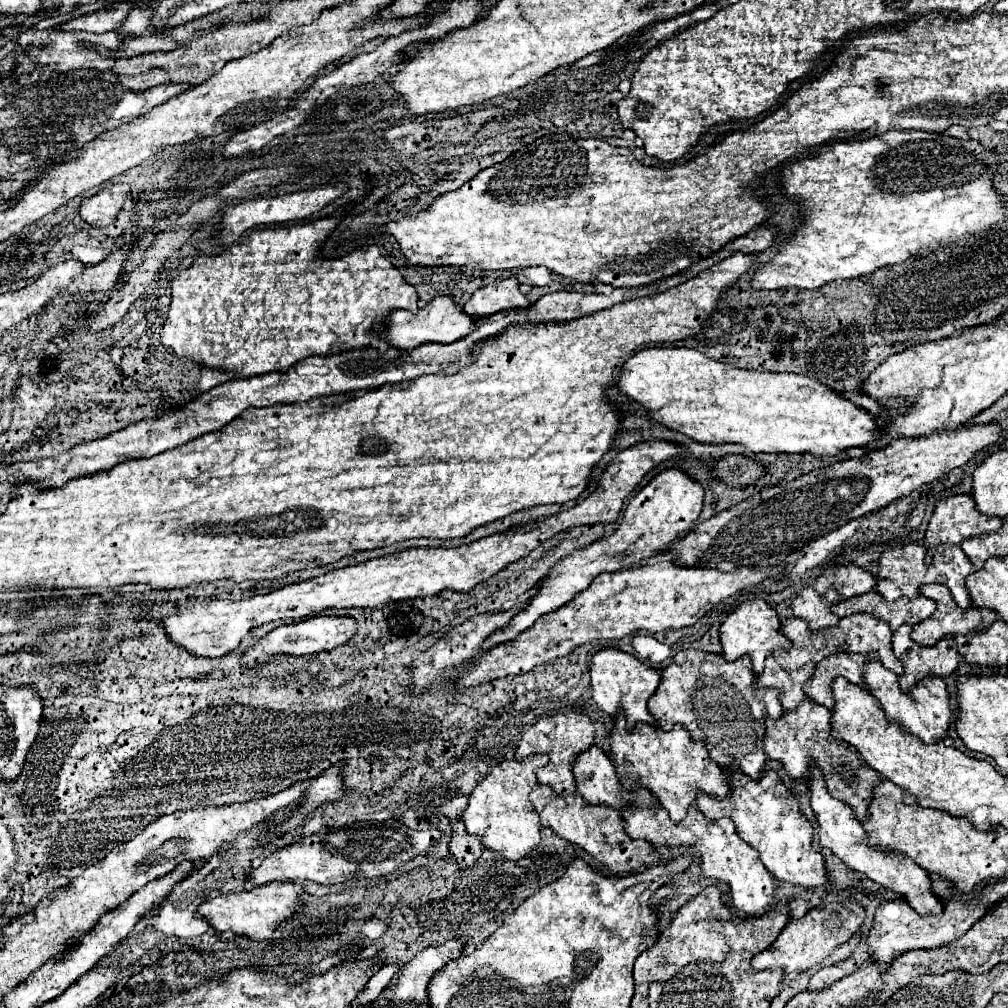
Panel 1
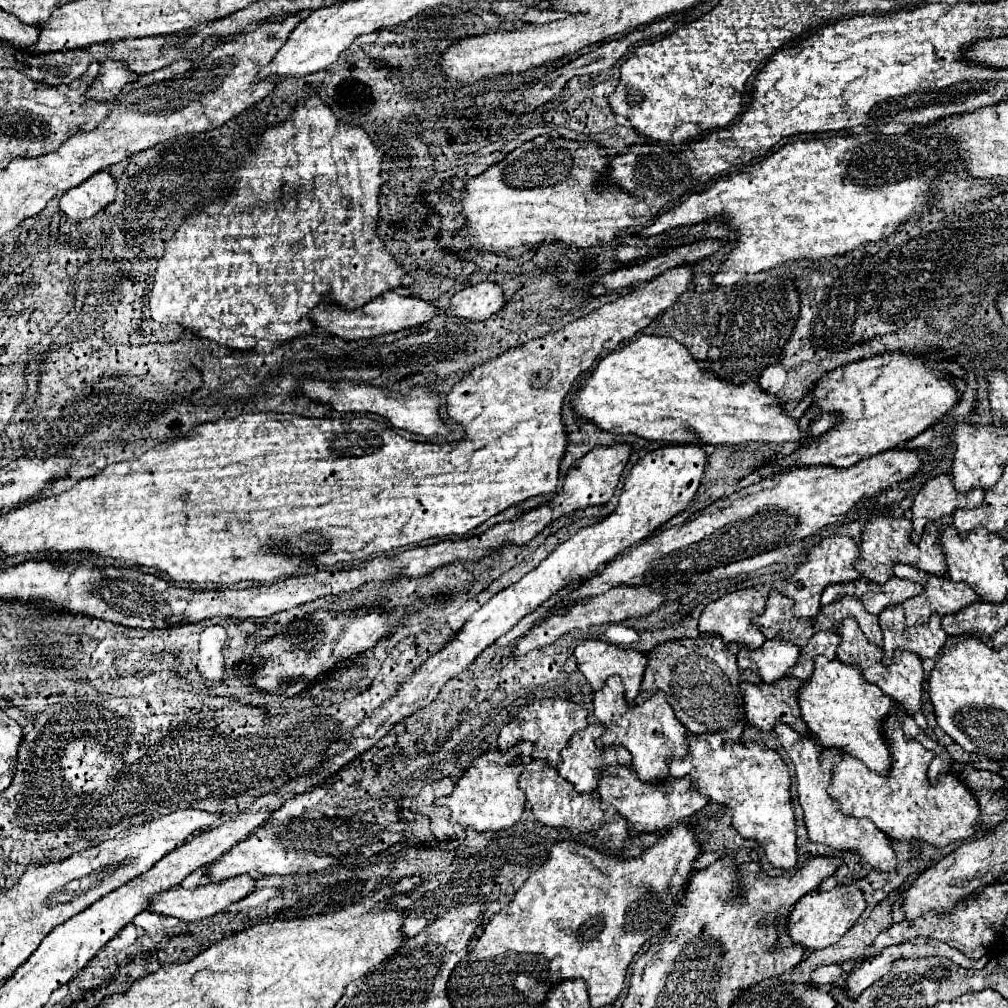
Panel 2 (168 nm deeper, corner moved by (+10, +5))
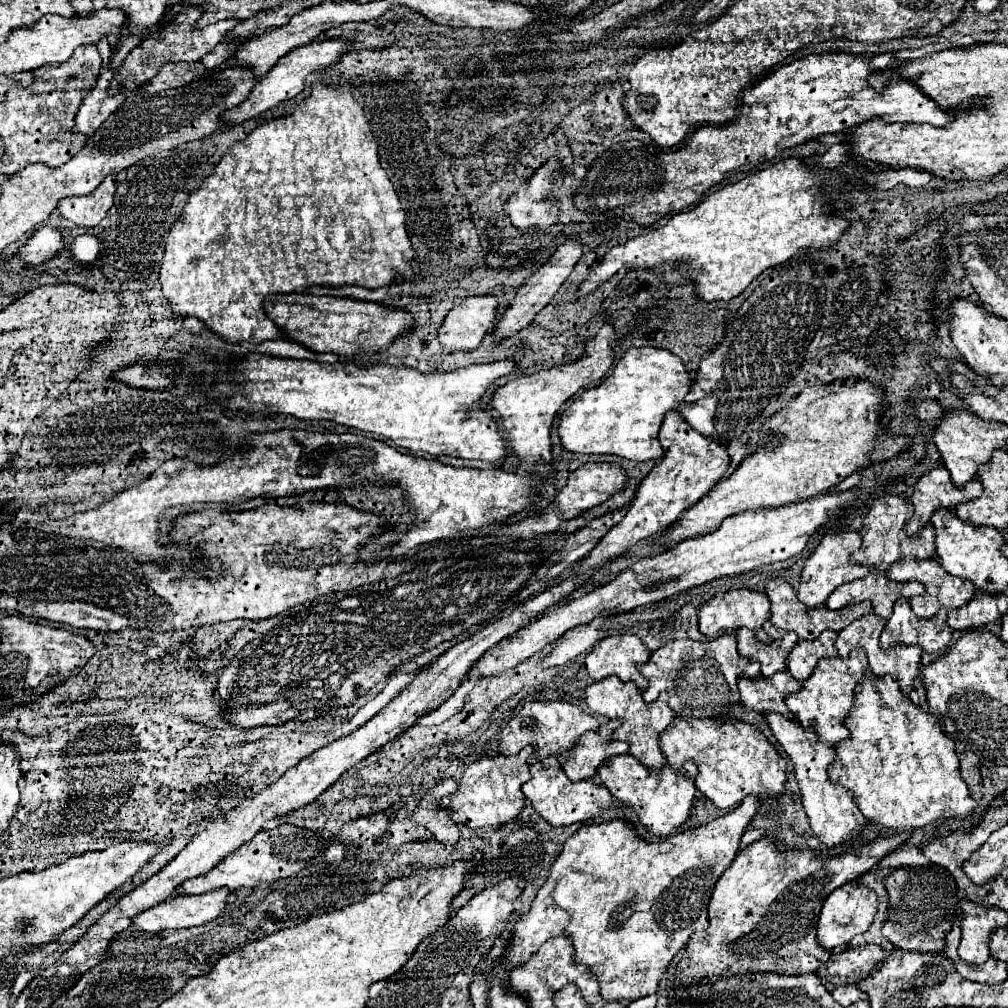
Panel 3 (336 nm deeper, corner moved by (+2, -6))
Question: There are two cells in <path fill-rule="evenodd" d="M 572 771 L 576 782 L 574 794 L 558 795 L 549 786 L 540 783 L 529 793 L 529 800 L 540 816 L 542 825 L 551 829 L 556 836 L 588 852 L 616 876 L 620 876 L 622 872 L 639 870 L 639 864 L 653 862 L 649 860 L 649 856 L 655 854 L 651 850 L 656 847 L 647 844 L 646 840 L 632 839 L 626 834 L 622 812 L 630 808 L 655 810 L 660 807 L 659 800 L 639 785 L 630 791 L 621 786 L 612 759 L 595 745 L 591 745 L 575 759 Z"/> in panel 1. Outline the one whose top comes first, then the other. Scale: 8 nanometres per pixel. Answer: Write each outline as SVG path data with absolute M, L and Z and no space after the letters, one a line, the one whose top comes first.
M591 745L586 752L576 758L572 771L576 782L576 791L587 804L613 808L619 813L630 808L655 810L660 807L659 800L649 790L638 785L629 791L624 786L621 786L621 781L618 780L612 759L607 757L607 753L598 746Z
M540 783L536 784L535 789L529 793L529 800L544 827L548 827L556 836L588 852L616 876L620 876L622 872L639 870L639 864L653 862L649 860L649 856L655 854L651 850L655 850L656 847L653 848L652 844L647 844L646 840L629 837L624 831L622 813L617 812L616 809L587 804L577 791L568 795L555 794L549 786Z

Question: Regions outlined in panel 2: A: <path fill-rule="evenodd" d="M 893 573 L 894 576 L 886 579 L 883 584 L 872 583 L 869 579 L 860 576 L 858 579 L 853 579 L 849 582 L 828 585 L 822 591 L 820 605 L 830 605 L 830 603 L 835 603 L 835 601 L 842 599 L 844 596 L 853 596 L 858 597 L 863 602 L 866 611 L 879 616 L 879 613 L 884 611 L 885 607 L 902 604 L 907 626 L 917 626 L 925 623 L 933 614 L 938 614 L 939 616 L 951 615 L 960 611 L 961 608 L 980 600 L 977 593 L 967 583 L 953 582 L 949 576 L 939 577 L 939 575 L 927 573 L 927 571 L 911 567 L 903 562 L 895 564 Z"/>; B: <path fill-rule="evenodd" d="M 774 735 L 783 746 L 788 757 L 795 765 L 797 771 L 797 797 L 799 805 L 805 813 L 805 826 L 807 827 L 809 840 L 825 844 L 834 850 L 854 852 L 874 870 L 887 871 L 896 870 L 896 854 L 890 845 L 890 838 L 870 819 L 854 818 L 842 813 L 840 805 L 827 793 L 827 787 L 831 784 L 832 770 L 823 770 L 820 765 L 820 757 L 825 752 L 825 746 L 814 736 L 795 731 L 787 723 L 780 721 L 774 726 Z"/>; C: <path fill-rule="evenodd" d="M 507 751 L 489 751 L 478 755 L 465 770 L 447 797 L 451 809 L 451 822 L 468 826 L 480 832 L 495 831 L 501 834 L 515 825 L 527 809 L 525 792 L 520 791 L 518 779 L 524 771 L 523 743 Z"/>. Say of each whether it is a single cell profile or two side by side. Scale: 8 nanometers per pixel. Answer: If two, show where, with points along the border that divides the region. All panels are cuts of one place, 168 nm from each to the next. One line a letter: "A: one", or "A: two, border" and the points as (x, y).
A: two, border (894, 576), (910, 579), (916, 582), (922, 589), (919, 594), (908, 598), (902, 604)
B: one
C: one

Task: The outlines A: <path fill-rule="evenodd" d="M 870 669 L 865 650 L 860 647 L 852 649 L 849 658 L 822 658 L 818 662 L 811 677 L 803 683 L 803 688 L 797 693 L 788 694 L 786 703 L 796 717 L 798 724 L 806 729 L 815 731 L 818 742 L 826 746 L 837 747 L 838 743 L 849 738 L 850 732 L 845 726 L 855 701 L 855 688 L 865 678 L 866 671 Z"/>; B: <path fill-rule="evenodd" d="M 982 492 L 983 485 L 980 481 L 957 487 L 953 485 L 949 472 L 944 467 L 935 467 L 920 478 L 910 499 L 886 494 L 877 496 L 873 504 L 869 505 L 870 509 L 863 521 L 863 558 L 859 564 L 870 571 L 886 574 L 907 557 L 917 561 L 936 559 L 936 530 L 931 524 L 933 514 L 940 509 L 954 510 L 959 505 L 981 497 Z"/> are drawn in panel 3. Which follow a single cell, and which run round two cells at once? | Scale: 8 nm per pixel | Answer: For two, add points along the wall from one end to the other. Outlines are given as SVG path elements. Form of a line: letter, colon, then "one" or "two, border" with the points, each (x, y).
A: one
B: two, border (910, 499), (913, 513), (904, 525), (903, 530), (910, 536), (915, 536), (930, 524)

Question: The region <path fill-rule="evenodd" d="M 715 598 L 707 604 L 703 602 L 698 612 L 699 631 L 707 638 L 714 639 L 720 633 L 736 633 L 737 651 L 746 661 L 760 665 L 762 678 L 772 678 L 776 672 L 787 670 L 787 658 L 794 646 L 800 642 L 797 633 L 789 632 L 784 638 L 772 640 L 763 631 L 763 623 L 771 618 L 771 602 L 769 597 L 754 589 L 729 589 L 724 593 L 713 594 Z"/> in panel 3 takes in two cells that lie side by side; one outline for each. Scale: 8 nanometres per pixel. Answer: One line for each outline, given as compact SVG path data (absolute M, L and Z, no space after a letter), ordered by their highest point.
M729 589L724 593L713 594L715 598L707 604L703 602L698 612L699 631L707 638L714 639L720 633L736 633L739 629L748 629L754 637L763 643L771 643L772 639L763 631L763 623L771 618L771 602L769 597L754 589Z
M748 629L736 632L737 651L746 661L760 665L762 678L772 678L776 672L787 670L787 658L794 646L800 642L797 633L789 632L784 638L763 643Z

